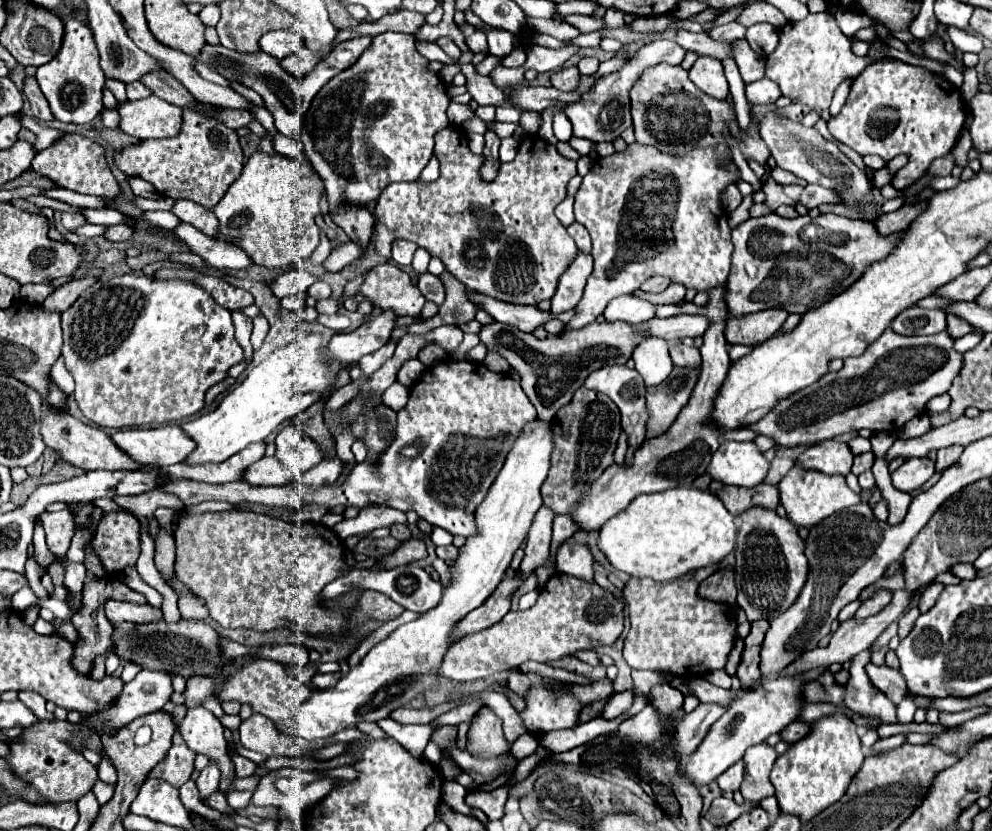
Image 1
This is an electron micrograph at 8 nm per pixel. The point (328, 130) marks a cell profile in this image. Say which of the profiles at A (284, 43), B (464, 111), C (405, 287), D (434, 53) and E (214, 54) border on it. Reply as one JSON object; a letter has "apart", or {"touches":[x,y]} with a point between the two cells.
{"A":"apart","B":{"touches":[446,114]},"C":"apart","D":{"touches":[420,52]},"E":{"touches":[342,71]}}

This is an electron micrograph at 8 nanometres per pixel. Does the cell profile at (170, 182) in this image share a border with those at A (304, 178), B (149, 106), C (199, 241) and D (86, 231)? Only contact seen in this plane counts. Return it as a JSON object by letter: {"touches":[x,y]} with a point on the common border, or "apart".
{"A":{"touches":[228,187]},"B":{"touches":[168,137]},"C":"apart","D":"apart"}

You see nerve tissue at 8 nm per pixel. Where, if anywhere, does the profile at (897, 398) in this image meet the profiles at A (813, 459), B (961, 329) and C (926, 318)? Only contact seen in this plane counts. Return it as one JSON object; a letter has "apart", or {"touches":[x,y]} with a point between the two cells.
{"A":{"touches":[818,442]},"B":{"touches":[950,334]},"C":{"touches":[914,335]}}

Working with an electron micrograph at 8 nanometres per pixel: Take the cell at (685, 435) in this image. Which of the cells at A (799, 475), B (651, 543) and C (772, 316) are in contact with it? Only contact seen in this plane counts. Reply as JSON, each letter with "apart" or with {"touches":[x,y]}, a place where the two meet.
{"A":"apart","B":{"touches":[643,494]},"C":{"touches":[724,333]}}

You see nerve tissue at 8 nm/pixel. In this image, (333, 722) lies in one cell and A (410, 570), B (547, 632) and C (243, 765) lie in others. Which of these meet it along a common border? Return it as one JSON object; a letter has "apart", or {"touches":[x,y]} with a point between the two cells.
{"A":{"touches":[437,604]},"B":{"touches":[442,658]},"C":"apart"}

